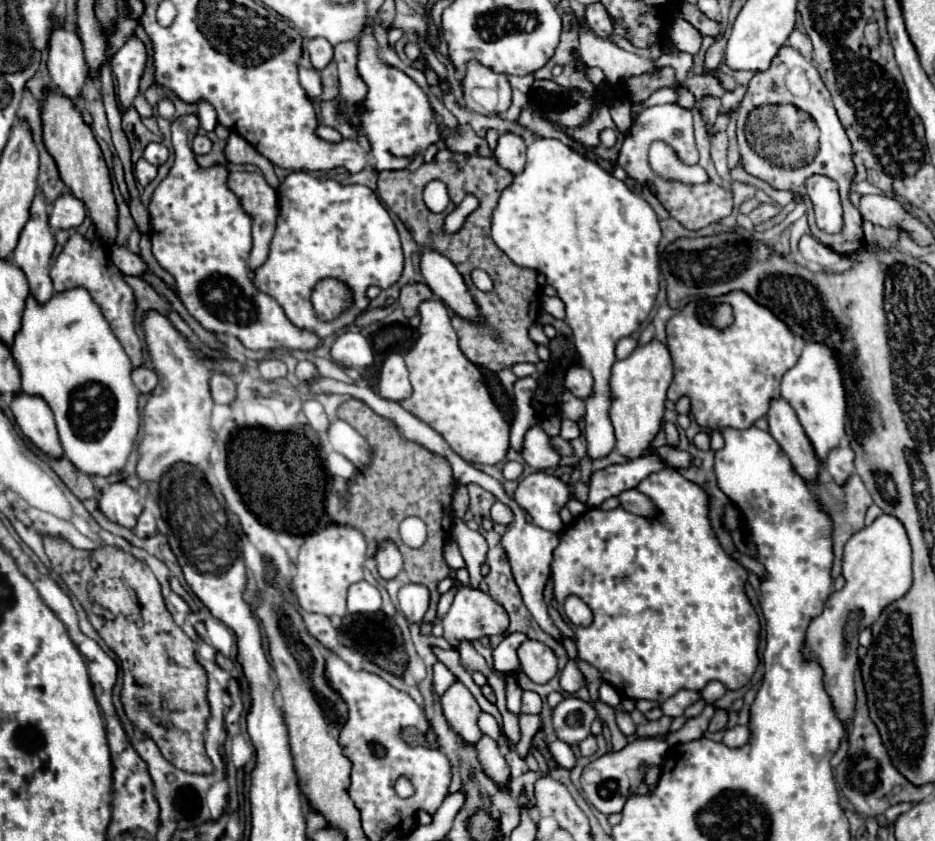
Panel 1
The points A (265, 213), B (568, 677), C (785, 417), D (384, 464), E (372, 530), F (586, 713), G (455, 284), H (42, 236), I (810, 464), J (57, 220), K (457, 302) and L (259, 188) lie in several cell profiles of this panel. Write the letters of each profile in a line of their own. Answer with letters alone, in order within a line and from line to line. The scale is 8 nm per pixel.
A L
B
C I
D E
F
G K
H
J

